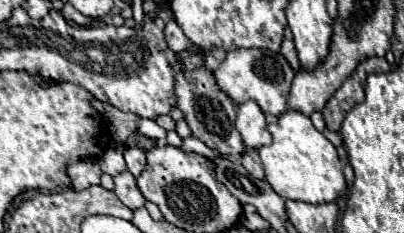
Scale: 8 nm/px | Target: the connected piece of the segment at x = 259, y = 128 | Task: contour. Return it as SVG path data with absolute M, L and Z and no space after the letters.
M245 101L245 103L237 105L235 127L241 133L241 139L247 147L259 149L259 147L271 143L271 133L267 131L265 115L263 115L261 107L257 107L257 103L253 103L253 101Z

